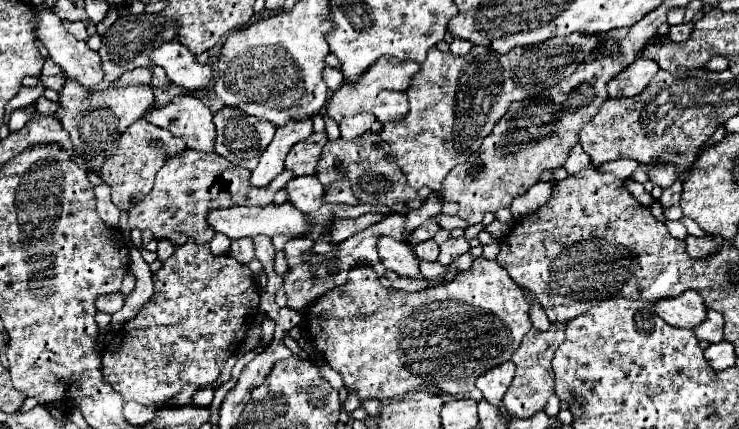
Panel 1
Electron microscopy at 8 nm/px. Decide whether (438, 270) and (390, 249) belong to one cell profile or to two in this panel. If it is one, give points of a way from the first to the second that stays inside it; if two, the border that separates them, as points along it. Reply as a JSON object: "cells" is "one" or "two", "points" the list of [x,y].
{"cells":"two","points":[[420,261],[420,269],[421,272],[425,275],[425,278]]}

